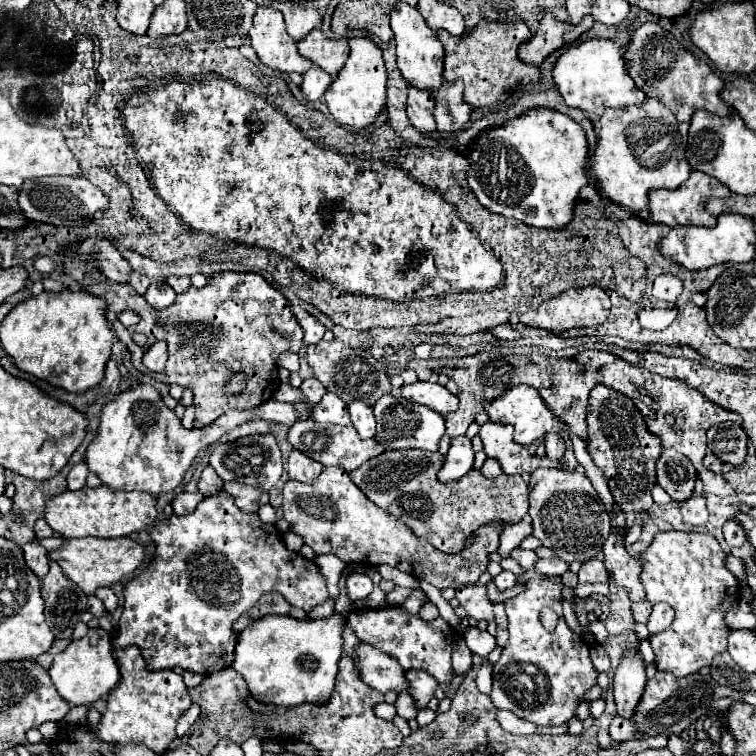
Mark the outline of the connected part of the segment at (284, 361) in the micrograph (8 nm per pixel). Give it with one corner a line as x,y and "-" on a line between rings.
286,351
286,353
282,353
282,355
280,355
278,365
280,365
280,367
284,367
284,369
288,369
290,373
298,373
298,365
300,365
300,361
298,361
298,355
296,355
296,353

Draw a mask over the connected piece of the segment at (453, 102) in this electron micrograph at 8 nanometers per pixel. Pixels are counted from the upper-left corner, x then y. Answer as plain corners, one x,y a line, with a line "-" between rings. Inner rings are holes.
456,81
454,85
444,83
440,91
434,93
434,97
436,97
434,117
438,123
438,131
446,131
446,133
462,131
470,121
470,113
472,113
472,107
462,99
462,83

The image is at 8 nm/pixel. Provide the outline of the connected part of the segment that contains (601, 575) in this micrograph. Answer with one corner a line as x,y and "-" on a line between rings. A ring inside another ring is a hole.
590,559
580,567
578,579
580,583
606,583
608,571
600,559

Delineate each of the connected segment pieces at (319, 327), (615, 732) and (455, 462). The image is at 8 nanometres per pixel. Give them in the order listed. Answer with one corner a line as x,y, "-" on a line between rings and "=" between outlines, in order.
312,315
306,317
306,319
302,319
300,325
302,325
302,329
304,329
304,343
306,343
306,345
318,343
318,341
322,339
324,331
326,331
326,327
324,327
316,317
312,317
=
616,715
614,719
612,719
612,725
610,725
610,737
612,737
612,741
618,741
618,743
622,743
622,741
628,741
628,739
642,739
644,735
642,733
636,733
634,731
634,725
630,723
630,721
626,721
626,719
622,719
620,715
=
464,435
454,437
452,443
450,443
450,449
448,449
446,457
444,457
444,465
438,471
438,479
442,483
460,479
460,477
464,477
470,471
472,463
474,463
472,441
468,437
464,437

